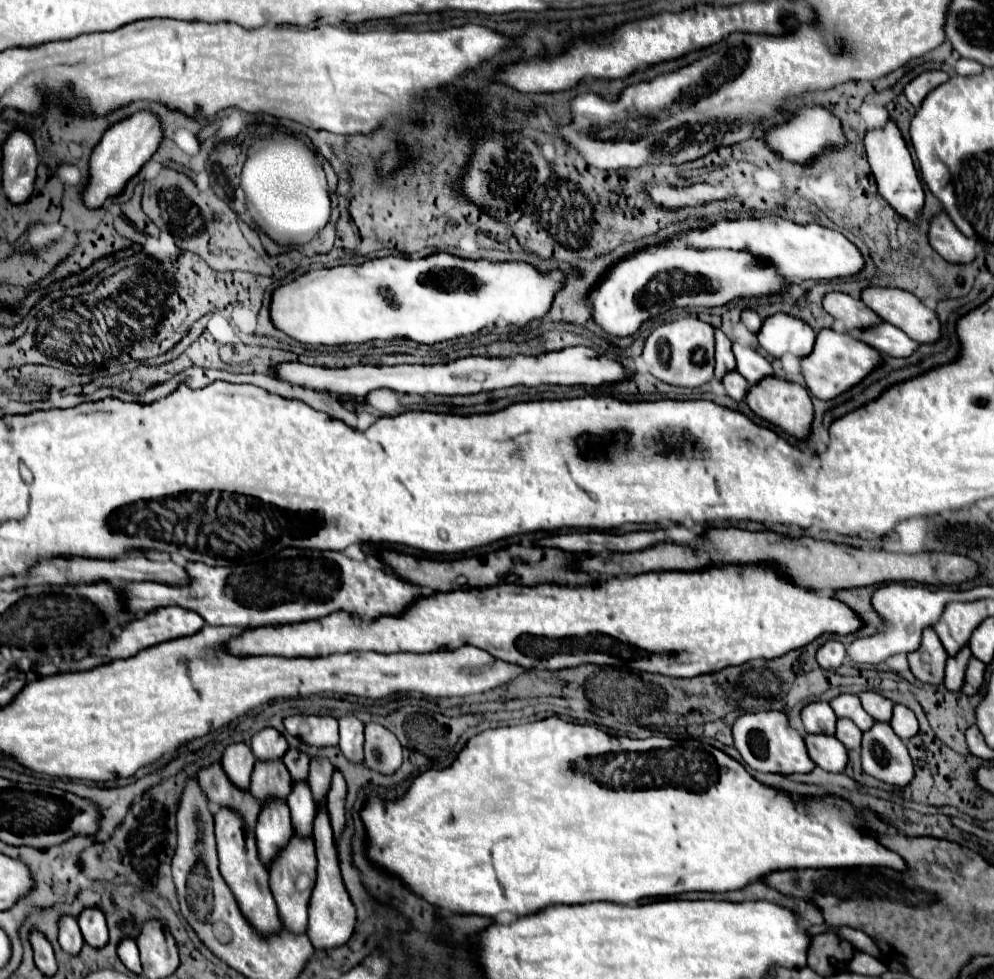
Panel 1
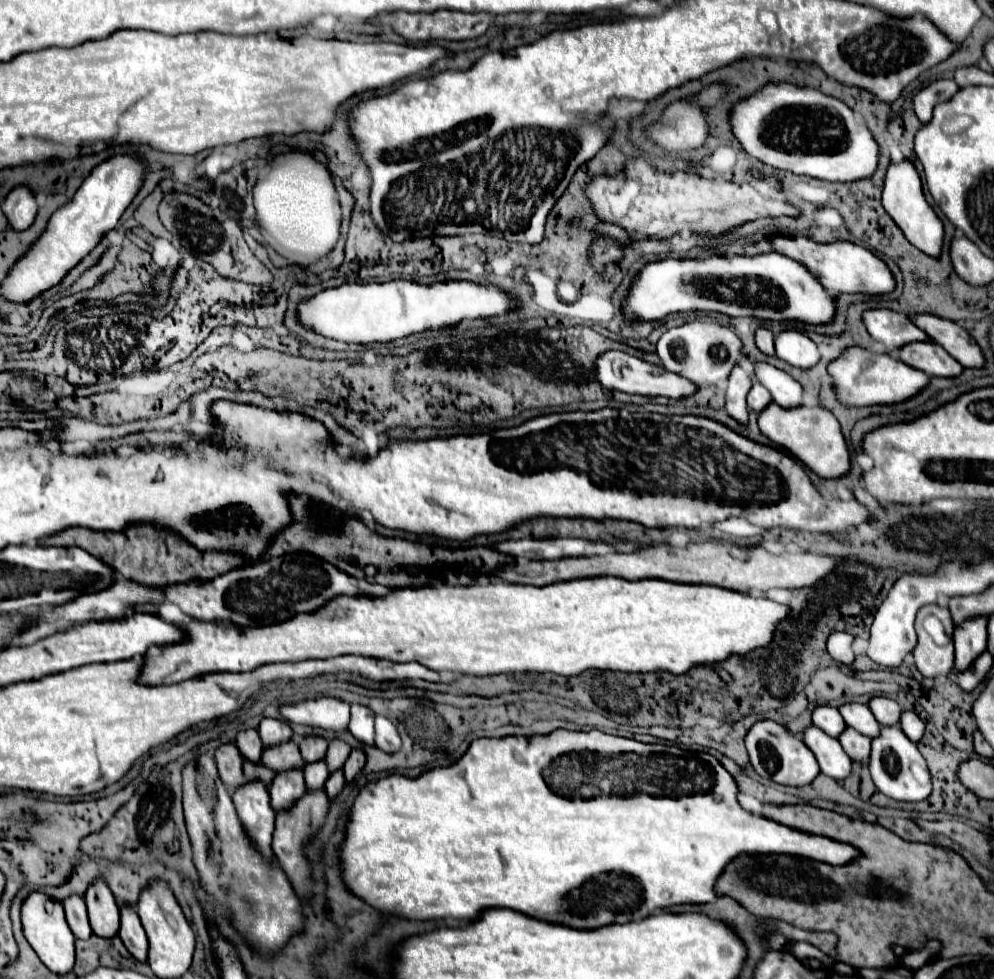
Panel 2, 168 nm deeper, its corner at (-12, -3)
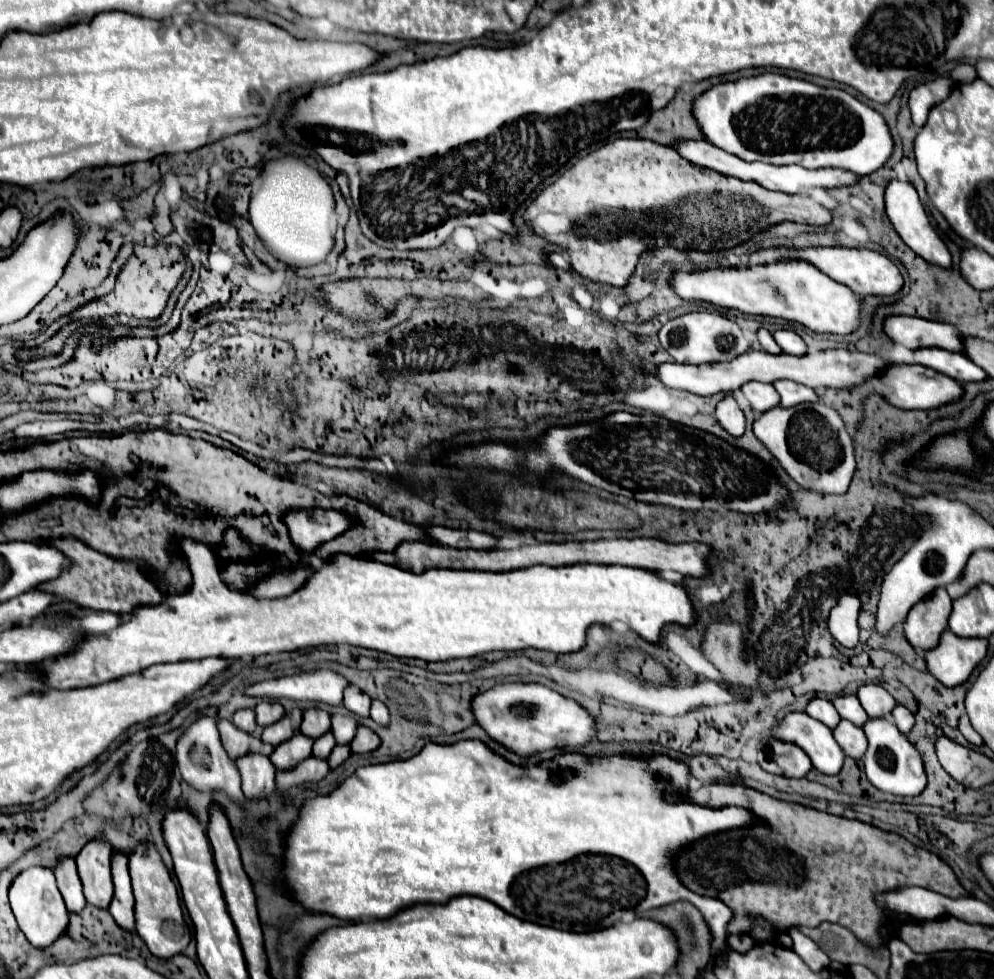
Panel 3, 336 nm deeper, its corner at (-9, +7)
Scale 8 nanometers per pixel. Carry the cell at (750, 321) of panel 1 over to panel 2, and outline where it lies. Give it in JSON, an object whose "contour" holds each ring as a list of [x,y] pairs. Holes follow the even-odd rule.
{"contour":[[[758,328],[756,330],[756,346],[768,354],[768,356],[774,356],[774,342],[772,342],[772,332],[766,330],[766,328]]]}

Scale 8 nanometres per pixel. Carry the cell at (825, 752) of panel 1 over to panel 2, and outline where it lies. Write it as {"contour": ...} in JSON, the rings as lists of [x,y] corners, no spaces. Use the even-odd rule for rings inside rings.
{"contour":[[[808,726],[802,732],[802,742],[812,750],[820,764],[820,772],[834,778],[834,780],[844,780],[850,774],[852,760],[848,754],[842,750],[840,742],[828,734],[824,734],[816,726]]]}

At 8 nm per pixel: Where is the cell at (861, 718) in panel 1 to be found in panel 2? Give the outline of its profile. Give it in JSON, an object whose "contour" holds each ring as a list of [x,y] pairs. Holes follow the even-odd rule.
{"contour":[[[852,702],[852,704],[844,704],[838,708],[844,722],[854,728],[856,732],[868,736],[868,738],[874,738],[878,732],[880,732],[880,724],[876,722],[874,714],[868,710],[866,704],[858,704],[858,702]]]}

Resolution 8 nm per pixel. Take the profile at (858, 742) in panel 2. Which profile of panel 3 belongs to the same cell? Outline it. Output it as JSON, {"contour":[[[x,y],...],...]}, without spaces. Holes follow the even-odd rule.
{"contour":[[[847,720],[839,722],[839,726],[833,730],[833,736],[835,736],[837,744],[843,748],[843,752],[855,760],[859,760],[867,750],[868,741],[863,728],[859,728]]]}

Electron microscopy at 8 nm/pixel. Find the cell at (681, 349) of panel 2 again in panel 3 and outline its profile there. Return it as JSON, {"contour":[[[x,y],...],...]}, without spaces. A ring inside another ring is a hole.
{"contour":[[[691,312],[669,320],[659,330],[661,346],[673,356],[677,364],[707,364],[707,362],[727,362],[743,352],[747,352],[749,342],[741,328],[719,312]]]}

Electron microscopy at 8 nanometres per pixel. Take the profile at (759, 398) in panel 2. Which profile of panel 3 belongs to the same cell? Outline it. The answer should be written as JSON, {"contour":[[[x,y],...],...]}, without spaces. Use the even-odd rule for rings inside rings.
{"contour":[[[747,382],[741,386],[741,392],[751,402],[751,406],[759,412],[767,412],[779,404],[779,396],[777,396],[777,390],[773,388],[773,384]]]}

